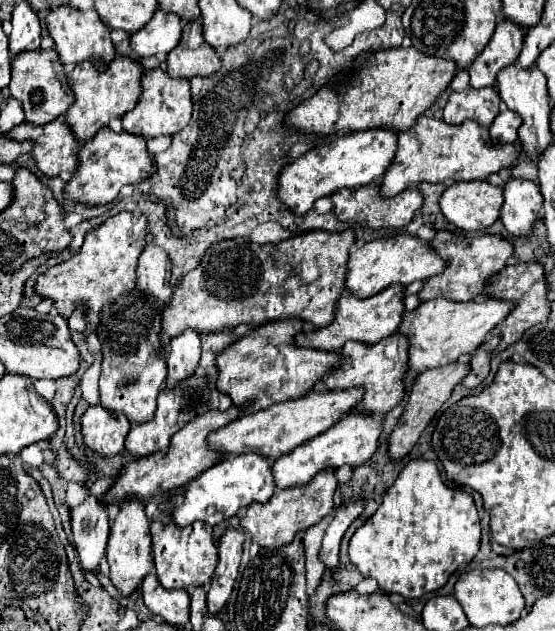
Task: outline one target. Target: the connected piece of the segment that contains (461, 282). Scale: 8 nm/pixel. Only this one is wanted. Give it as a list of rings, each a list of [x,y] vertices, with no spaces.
[[[439,230],[435,234],[435,238],[429,242],[429,248],[439,258],[445,258],[447,268],[443,270],[443,274],[433,276],[423,284],[423,290],[417,294],[421,302],[431,300],[431,298],[447,298],[453,302],[467,302],[473,296],[483,294],[487,278],[493,274],[499,274],[505,268],[509,256],[513,254],[513,246],[507,240],[503,240],[501,236],[463,238],[463,236],[457,236],[447,230]]]

